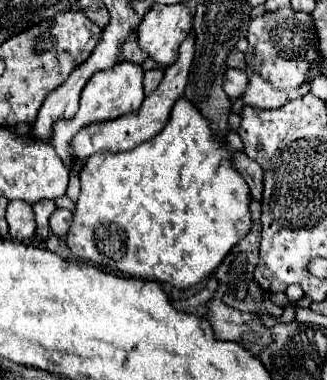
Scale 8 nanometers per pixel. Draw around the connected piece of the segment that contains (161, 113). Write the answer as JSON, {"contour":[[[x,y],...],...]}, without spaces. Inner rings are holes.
{"contour":[[[193,33],[181,43],[181,47],[179,47],[179,59],[169,69],[165,69],[163,81],[159,83],[159,87],[151,95],[145,97],[145,101],[139,107],[139,111],[135,115],[129,113],[129,115],[123,115],[123,117],[113,119],[113,121],[93,123],[93,125],[83,127],[73,137],[73,157],[75,159],[87,159],[93,153],[101,153],[101,151],[127,151],[127,149],[133,149],[133,147],[141,145],[143,141],[153,139],[167,125],[175,101],[183,95],[191,63],[193,63]]]}

